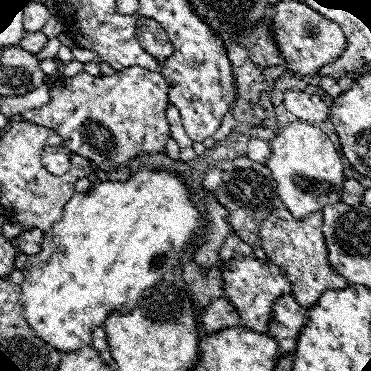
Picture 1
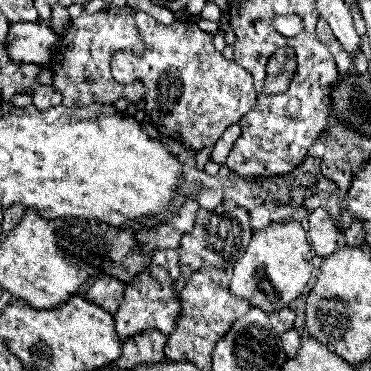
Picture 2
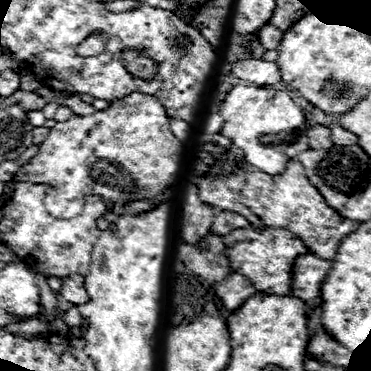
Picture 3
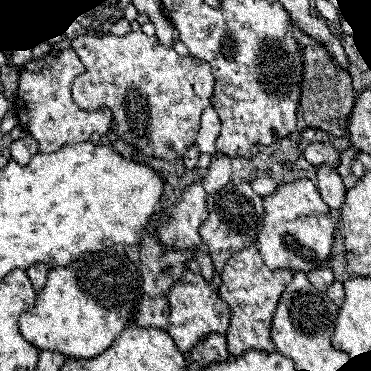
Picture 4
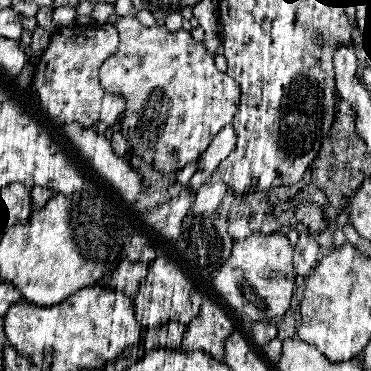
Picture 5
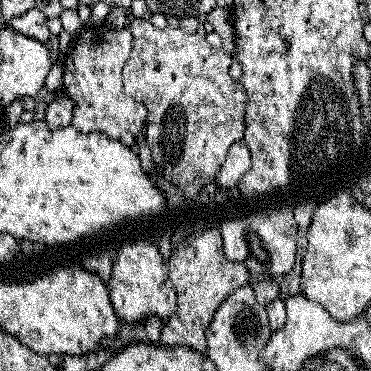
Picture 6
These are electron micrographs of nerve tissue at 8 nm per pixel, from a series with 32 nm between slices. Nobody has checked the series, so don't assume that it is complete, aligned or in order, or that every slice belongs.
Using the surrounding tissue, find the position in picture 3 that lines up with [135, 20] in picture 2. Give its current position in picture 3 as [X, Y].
[24, 179]

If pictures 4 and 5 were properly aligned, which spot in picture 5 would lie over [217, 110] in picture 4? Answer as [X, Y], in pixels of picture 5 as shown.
[236, 131]

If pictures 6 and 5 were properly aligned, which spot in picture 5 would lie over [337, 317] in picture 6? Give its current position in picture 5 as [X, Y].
[332, 355]

